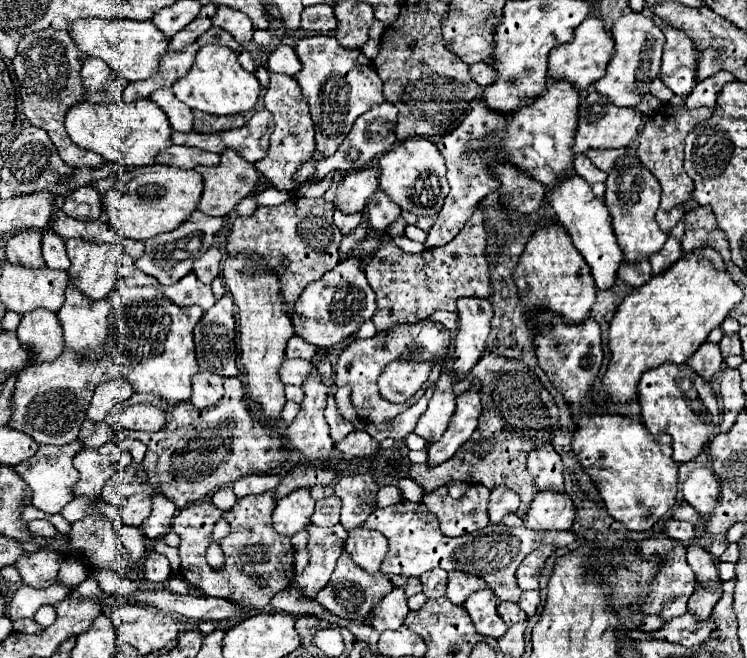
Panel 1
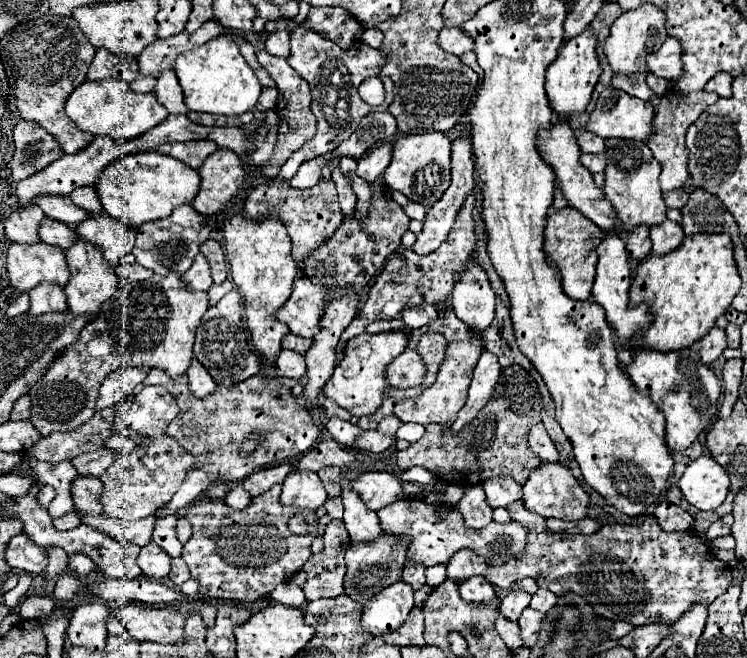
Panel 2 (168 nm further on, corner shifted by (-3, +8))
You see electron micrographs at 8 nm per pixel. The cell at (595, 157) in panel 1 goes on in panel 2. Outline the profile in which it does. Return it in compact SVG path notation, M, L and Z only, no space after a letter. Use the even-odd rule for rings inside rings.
M575 130L577 134L577 142L579 142L579 148L583 152L589 152L589 154L603 154L605 152L605 140L587 132L587 130Z

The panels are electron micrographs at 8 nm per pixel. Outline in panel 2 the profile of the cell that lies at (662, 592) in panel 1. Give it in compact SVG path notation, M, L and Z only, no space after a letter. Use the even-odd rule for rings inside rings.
M513 502L507 506L507 510L511 512L513 520L523 522L525 526L533 526L527 546L521 554L513 556L507 564L505 564L505 572L503 566L497 568L489 568L485 572L485 578L495 584L495 586L510 590L511 585L525 576L533 578L539 586L555 592L555 594L565 594L567 590L585 596L585 600L589 604L593 604L595 612L603 618L611 618L611 620L627 620L635 626L639 624L647 624L653 620L663 620L667 624L679 620L679 616L691 608L691 604L695 602L703 602L703 604L711 604L719 594L723 594L729 584L731 584L731 568L717 560L713 556L713 552L707 548L707 544L701 544L693 532L665 532L659 528L659 522L653 518L641 518L639 522L633 524L603 524L597 532L593 534L555 534L549 532L543 524L545 518L531 514L523 508L523 502Z

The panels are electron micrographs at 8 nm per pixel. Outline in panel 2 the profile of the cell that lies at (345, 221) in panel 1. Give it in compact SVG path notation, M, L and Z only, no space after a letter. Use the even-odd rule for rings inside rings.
M339 168L333 170L333 182L335 182L337 192L339 192L339 206L341 206L341 212L343 212L345 216L351 216L353 210L355 210L355 202L357 202L357 200L355 200L355 194L353 194L353 190L351 190L349 180L341 174Z

